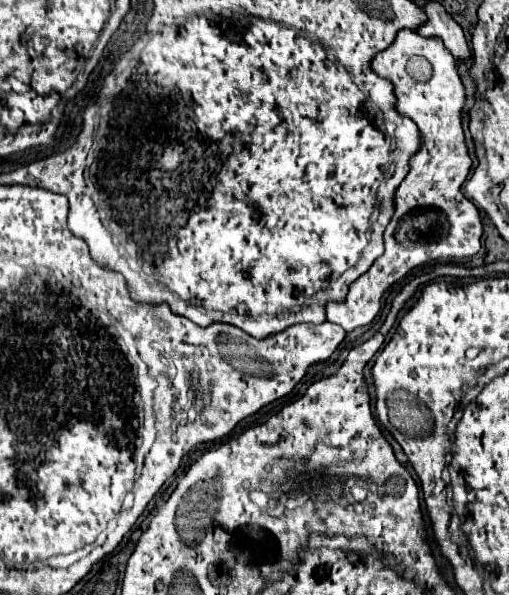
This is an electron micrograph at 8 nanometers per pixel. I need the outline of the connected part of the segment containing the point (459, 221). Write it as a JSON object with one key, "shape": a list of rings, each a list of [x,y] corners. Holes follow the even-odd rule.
{"shape":[[[401,30],[395,42],[379,56],[375,56],[371,68],[395,84],[397,110],[417,124],[423,134],[423,146],[419,154],[411,158],[411,172],[397,188],[395,214],[385,230],[385,254],[359,280],[351,284],[345,302],[327,304],[327,320],[339,324],[347,332],[373,322],[381,310],[381,298],[389,286],[405,278],[415,266],[437,258],[473,256],[481,248],[483,234],[477,206],[461,192],[461,186],[471,172],[473,160],[469,158],[469,148],[465,144],[461,126],[465,86],[457,74],[457,66],[451,54],[443,50],[439,38],[423,38],[417,32]],[[413,56],[423,56],[431,64],[433,72],[429,80],[419,82],[407,72],[407,62]]]}

